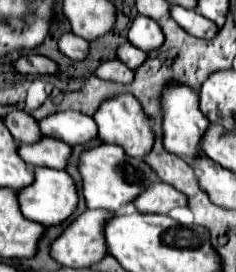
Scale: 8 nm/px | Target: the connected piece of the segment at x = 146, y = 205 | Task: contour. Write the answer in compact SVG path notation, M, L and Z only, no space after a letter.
M158 181L156 185L144 189L144 193L136 197L134 205L140 213L168 213L172 207L186 205L186 195L176 191L172 185Z

